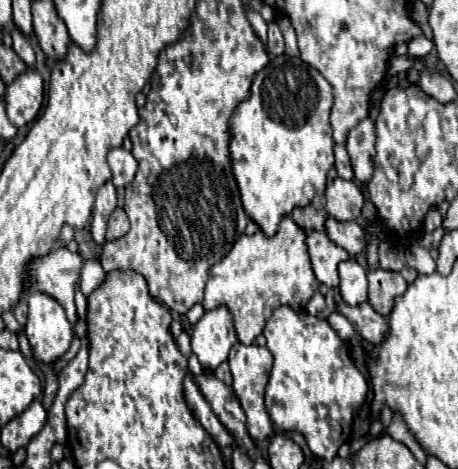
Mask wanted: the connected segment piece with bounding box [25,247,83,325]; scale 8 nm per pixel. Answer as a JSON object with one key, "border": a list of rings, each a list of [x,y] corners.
{"border":[[[65,247],[53,249],[49,255],[35,259],[29,269],[29,277],[25,289],[45,291],[53,295],[61,303],[67,313],[71,325],[77,323],[77,309],[75,309],[75,287],[79,283],[79,273],[83,267],[83,257],[79,253],[71,253]]]}

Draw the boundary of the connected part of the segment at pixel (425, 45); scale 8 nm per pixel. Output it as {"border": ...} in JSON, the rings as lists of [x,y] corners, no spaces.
{"border":[[[423,35],[409,41],[409,55],[411,55],[411,57],[423,59],[423,57],[427,57],[427,55],[431,53],[431,49],[433,49],[433,43],[431,43],[429,39],[425,39]]]}

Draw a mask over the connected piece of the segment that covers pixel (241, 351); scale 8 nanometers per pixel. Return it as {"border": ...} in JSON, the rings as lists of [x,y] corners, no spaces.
{"border":[[[235,343],[231,347],[229,353],[229,367],[231,367],[231,375],[233,375],[233,391],[239,397],[239,403],[247,415],[247,431],[255,441],[263,441],[273,433],[273,423],[265,411],[263,405],[263,395],[265,395],[265,385],[269,381],[269,371],[273,365],[273,355],[269,353],[267,347],[259,347],[259,345],[243,345],[243,343]]]}

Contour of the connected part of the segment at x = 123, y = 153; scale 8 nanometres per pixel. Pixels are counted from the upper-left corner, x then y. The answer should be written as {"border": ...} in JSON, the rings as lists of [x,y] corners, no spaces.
{"border":[[[123,147],[111,149],[109,155],[107,155],[107,163],[109,163],[109,167],[111,167],[113,185],[115,185],[115,187],[125,187],[125,185],[129,185],[129,183],[135,179],[137,161],[135,161],[135,157],[131,155],[131,151],[127,151],[127,149],[123,149]]]}

